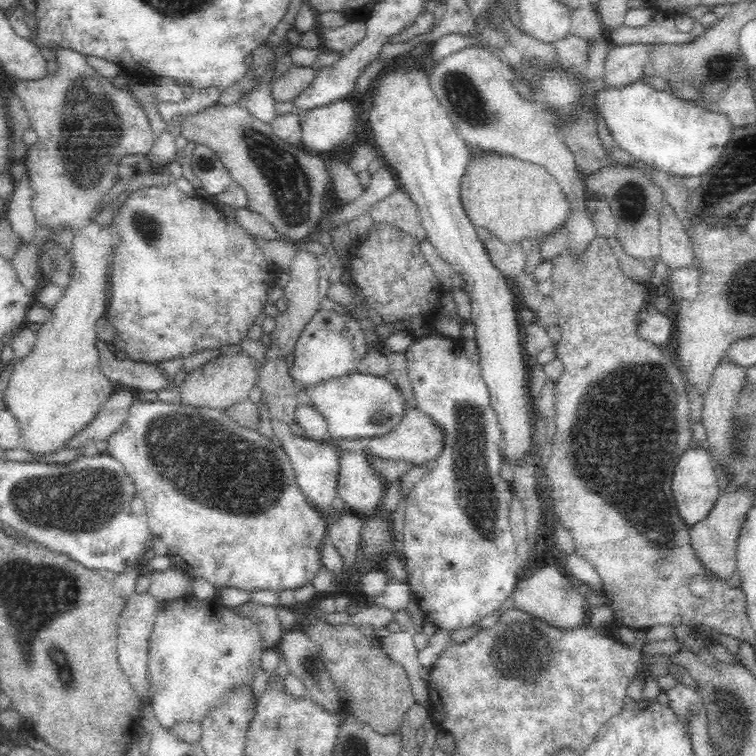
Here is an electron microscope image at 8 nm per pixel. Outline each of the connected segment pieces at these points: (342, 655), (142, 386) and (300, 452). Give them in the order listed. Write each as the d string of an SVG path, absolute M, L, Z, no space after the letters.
M310 607L302 612L310 614L311 622L306 632L317 646L325 673L342 697L342 709L352 711L380 734L389 735L398 731L406 711L415 702L405 670L390 660L371 632L363 633L356 624L320 621L312 617Z
M97 335L94 338L94 345L99 355L100 371L111 381L124 383L134 388L135 391L162 392L162 390L168 390L172 394L182 393L182 384L178 383L178 379L169 376L158 363L134 361L128 358L118 360L108 349L105 341Z
M272 418L270 426L274 435L281 439L281 448L288 453L294 472L296 472L296 482L301 486L302 491L308 495L312 503L322 507L328 514L332 514L331 503L337 492L337 478L339 475L339 458L337 446L330 446L326 442L317 441L308 436L297 437L291 430L278 419Z

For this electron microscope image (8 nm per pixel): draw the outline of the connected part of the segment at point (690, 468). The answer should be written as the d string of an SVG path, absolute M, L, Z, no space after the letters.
M690 448L676 464L671 484L676 510L680 520L688 527L700 522L710 512L719 494L720 482L712 458L706 448Z

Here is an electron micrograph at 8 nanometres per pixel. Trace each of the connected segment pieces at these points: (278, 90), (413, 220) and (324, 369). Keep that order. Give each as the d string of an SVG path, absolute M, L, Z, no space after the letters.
M292 66L290 70L282 73L274 84L274 97L282 104L292 103L304 92L316 74L314 66Z
M402 185L396 187L388 196L380 197L380 200L371 204L371 218L397 226L418 244L426 242L427 234L416 203Z
M318 308L299 334L294 351L292 377L296 379L296 387L301 390L302 386L308 383L342 377L357 370L358 364L368 355L370 344L361 332L360 325L348 313Z

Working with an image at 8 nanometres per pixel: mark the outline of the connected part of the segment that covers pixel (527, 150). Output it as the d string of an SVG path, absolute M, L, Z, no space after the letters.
M468 46L448 55L438 68L428 73L428 77L438 103L469 146L538 164L556 180L569 202L569 213L562 224L568 230L568 236L561 253L575 264L581 262L581 266L584 266L582 258L590 252L592 242L598 237L586 205L590 197L586 188L588 174L578 167L572 147L561 137L544 103L521 94L508 67L490 51L479 47Z

